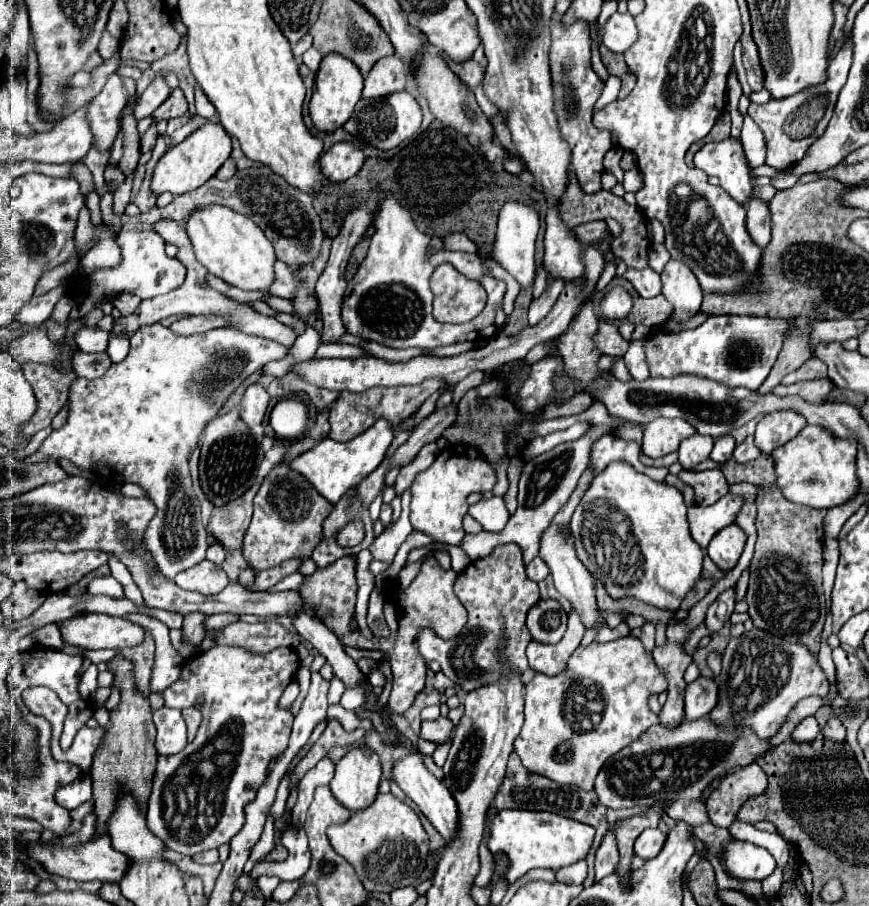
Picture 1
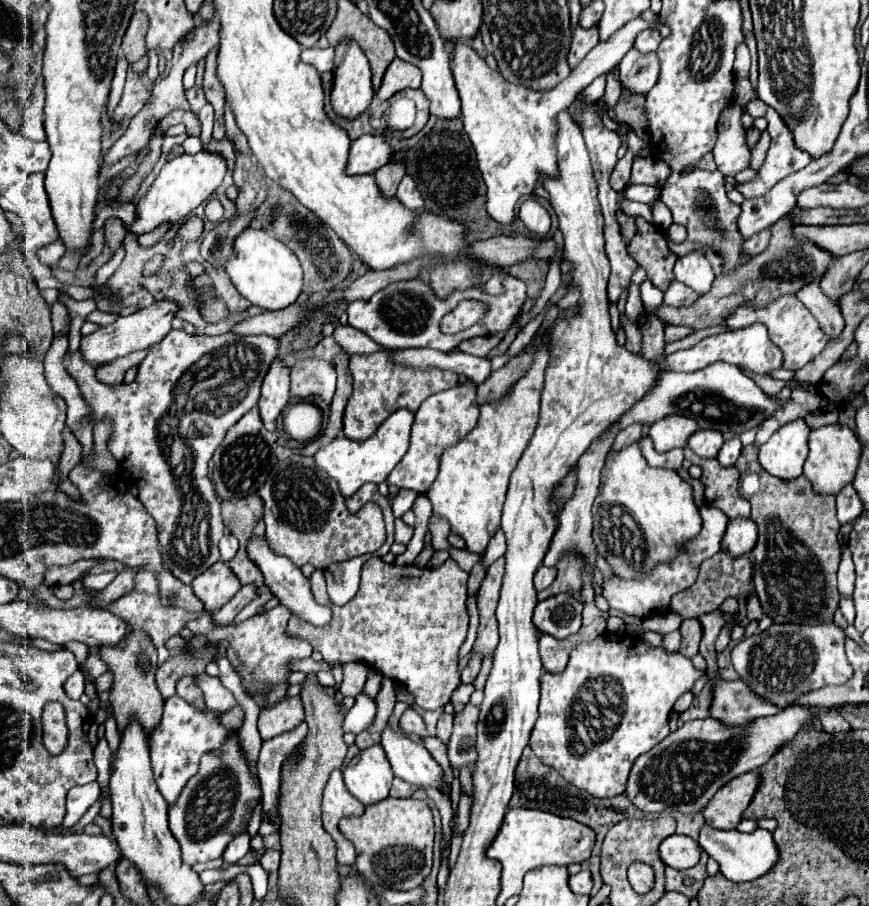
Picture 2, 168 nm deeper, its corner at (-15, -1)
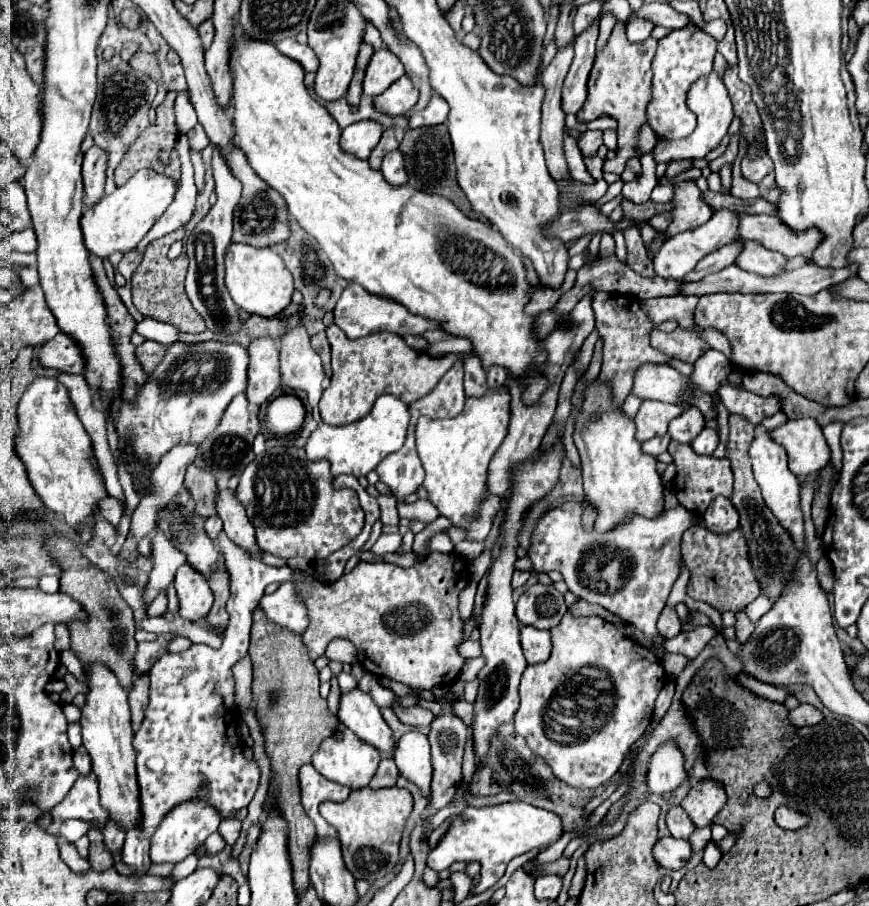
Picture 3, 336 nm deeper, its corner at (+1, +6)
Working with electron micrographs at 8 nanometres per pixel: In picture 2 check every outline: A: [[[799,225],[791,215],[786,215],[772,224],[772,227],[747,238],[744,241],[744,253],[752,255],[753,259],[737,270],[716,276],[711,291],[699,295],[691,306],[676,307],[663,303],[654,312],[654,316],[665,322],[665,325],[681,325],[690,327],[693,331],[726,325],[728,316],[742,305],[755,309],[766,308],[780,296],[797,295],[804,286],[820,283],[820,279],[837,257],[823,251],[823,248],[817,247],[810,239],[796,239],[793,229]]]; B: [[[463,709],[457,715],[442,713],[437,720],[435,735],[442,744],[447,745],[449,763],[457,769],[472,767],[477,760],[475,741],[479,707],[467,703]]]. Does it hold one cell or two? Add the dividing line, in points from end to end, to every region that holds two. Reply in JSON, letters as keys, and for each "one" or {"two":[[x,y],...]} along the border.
{"A":{"two":[[769,228],[769,242],[761,252],[753,256]]},"B":{"two":[[453,715],[452,731],[448,737],[447,745]]}}

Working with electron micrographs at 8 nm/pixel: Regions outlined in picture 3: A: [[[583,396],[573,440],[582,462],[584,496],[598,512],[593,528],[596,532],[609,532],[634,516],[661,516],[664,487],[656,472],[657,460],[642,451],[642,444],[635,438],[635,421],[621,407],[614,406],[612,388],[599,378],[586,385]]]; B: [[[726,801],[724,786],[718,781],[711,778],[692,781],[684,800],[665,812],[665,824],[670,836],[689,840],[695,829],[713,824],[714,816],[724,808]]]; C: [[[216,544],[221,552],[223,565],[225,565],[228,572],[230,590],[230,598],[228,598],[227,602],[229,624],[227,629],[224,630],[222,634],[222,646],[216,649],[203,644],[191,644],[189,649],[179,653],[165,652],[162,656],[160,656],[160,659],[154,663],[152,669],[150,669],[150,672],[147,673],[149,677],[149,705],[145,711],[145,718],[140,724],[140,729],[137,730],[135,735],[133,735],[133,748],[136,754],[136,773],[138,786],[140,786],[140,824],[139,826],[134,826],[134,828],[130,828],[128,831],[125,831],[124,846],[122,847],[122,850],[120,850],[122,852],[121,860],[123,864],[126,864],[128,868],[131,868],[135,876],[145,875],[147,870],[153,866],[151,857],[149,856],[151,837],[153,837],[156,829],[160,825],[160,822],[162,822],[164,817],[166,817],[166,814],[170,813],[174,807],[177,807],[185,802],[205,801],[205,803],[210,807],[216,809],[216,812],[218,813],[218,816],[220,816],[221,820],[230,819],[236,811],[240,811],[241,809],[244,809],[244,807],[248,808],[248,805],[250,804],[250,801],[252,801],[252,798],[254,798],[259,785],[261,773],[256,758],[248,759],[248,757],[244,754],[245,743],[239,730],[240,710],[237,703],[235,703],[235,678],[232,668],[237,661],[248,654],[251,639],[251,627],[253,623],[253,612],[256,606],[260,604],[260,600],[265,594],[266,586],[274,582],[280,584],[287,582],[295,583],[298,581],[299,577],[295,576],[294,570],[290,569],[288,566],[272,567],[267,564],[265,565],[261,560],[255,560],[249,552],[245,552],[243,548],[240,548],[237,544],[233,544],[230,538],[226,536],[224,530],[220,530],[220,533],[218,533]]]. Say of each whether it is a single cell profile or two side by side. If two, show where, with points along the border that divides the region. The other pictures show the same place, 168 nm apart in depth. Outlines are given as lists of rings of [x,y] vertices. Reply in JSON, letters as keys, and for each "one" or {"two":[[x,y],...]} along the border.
{"A":"one","B":{"two":[[678,805],[687,816],[697,828]]},"C":"one"}

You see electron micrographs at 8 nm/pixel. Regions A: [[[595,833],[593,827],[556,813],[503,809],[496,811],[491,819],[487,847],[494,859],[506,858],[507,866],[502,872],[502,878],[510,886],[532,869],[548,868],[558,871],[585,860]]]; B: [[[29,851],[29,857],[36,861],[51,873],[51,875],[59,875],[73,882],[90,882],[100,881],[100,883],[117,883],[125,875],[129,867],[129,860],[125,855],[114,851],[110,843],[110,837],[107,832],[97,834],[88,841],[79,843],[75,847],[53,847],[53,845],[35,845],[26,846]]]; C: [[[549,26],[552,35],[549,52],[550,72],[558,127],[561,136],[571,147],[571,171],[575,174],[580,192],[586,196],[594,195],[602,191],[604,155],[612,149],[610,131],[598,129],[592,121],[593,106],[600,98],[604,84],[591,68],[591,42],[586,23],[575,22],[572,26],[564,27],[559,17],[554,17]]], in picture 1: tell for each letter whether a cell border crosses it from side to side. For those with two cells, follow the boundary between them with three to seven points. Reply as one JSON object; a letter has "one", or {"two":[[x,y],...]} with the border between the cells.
{"A":"one","B":"one","C":"one"}

